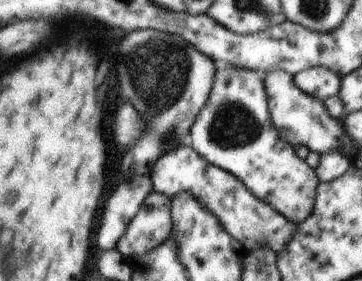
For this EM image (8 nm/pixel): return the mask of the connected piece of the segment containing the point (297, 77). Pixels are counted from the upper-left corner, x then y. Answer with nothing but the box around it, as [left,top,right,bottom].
[294,66,342,101]

